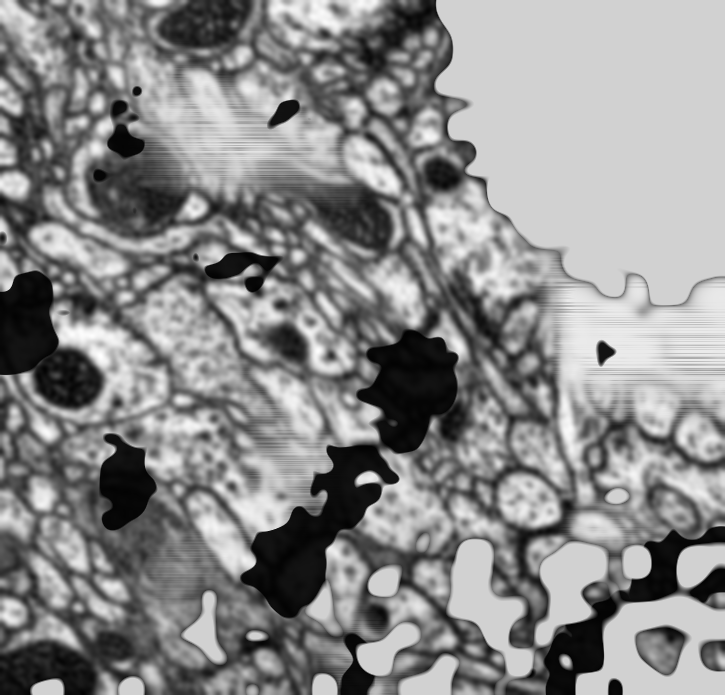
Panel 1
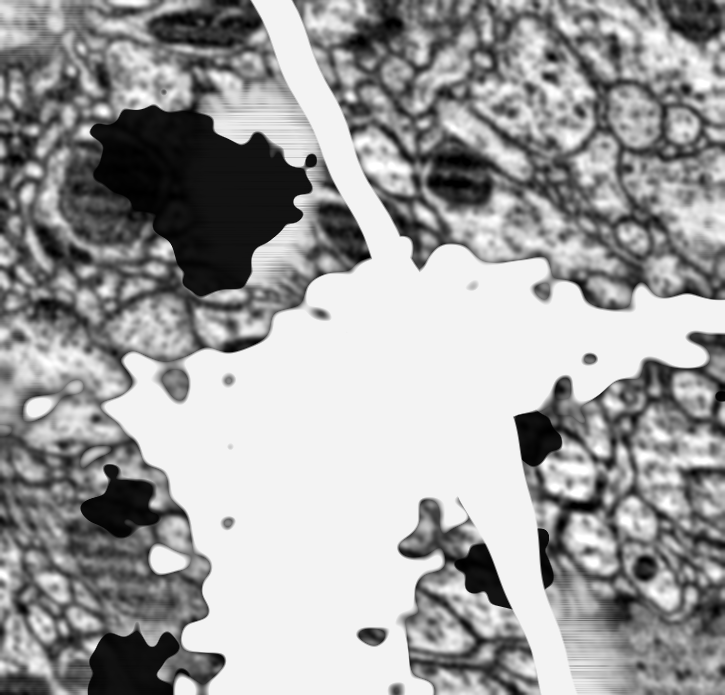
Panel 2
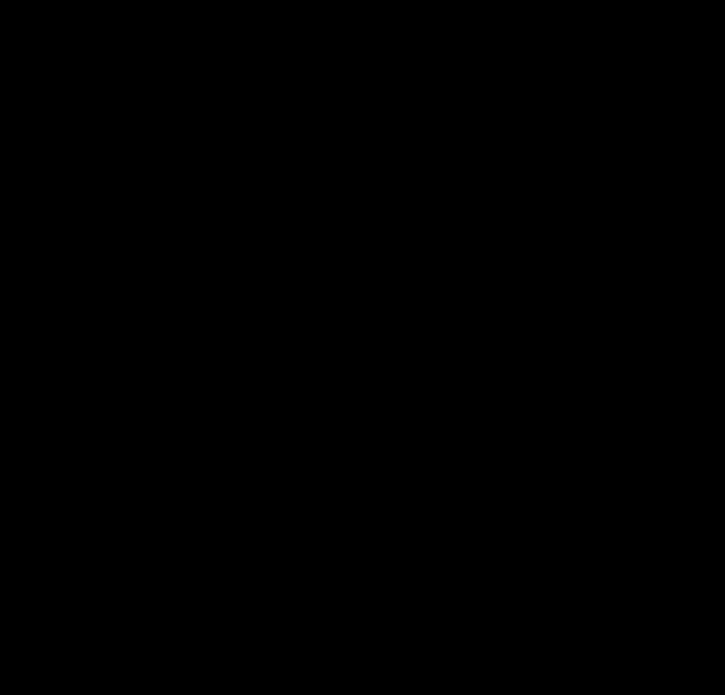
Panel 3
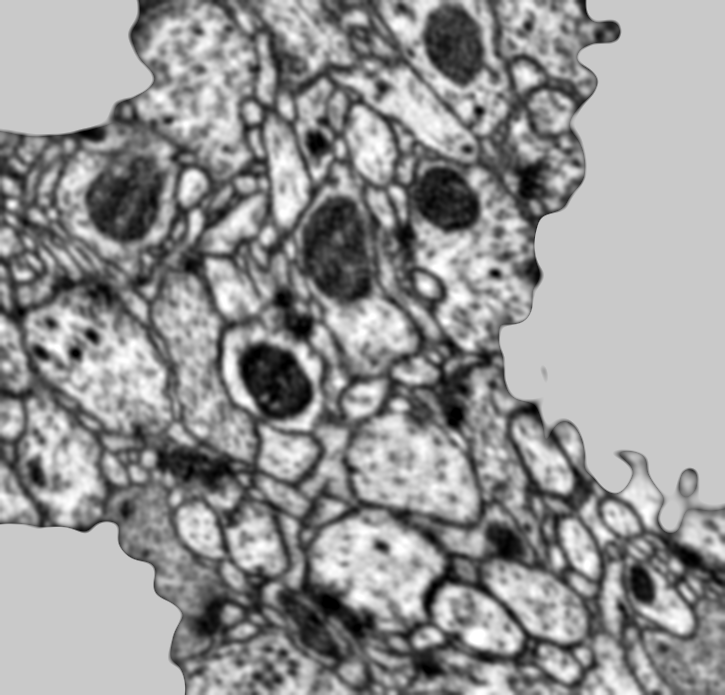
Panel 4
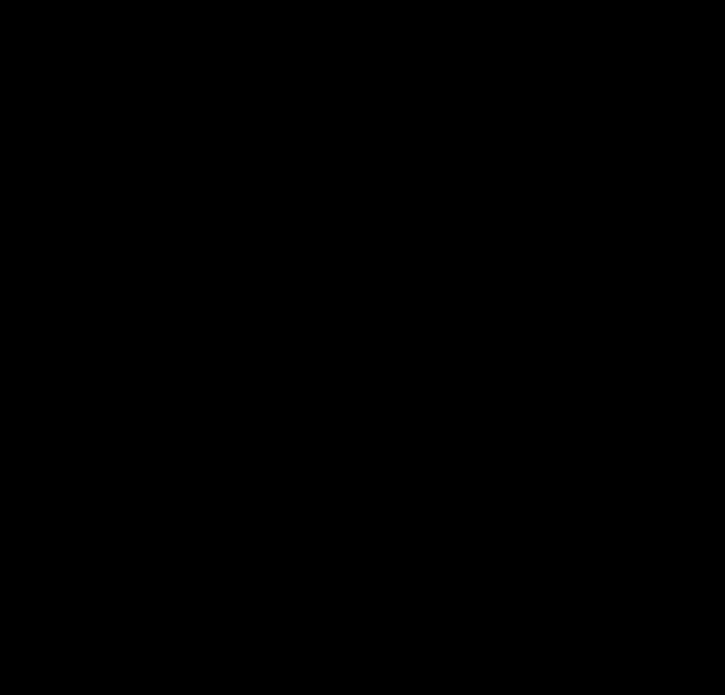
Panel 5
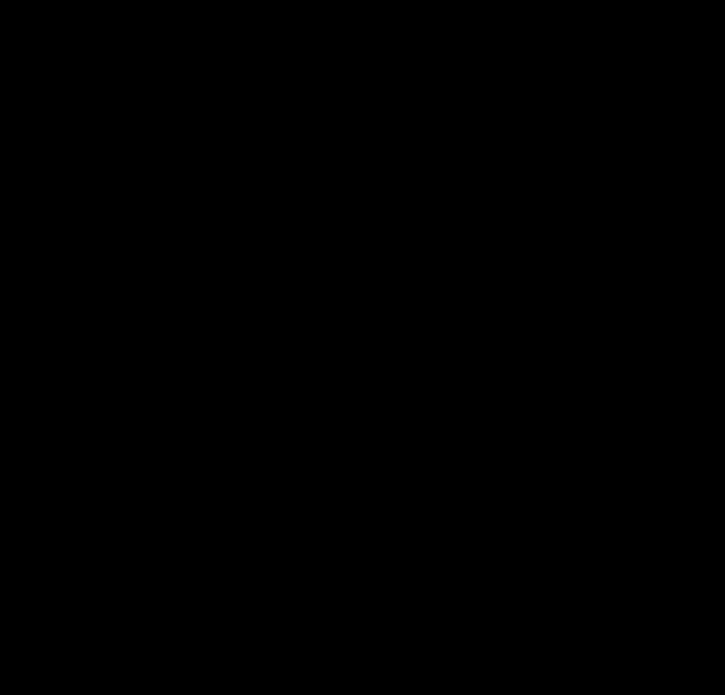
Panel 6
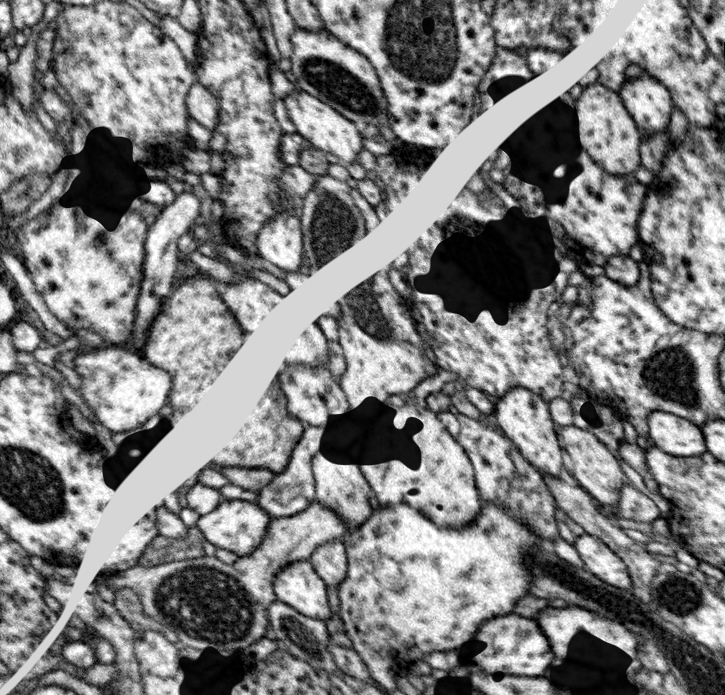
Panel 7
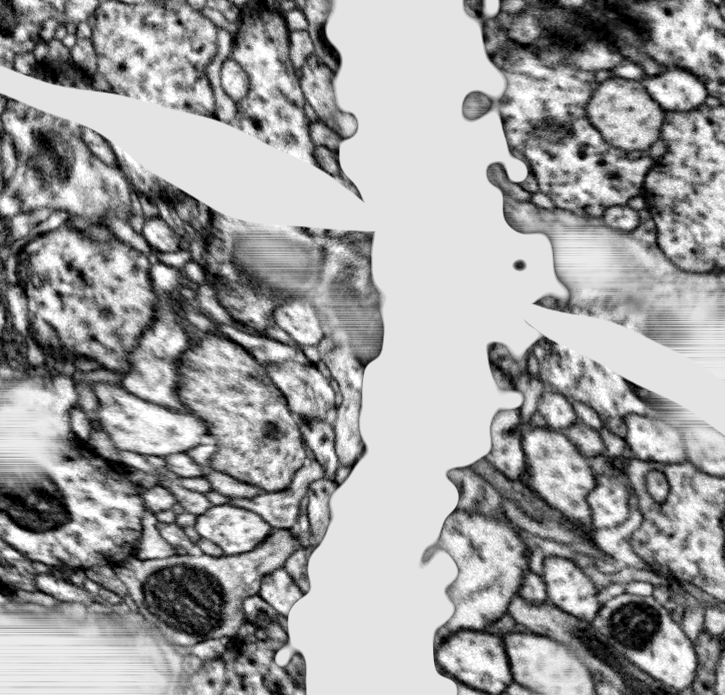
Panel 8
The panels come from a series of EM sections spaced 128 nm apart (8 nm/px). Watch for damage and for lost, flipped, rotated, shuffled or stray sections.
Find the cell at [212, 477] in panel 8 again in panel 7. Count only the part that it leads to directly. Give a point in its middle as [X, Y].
[256, 479]

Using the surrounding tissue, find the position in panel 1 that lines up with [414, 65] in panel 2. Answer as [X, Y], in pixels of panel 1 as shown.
[402, 77]

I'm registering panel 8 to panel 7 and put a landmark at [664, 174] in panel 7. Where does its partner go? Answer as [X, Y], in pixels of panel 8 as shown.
[678, 146]

